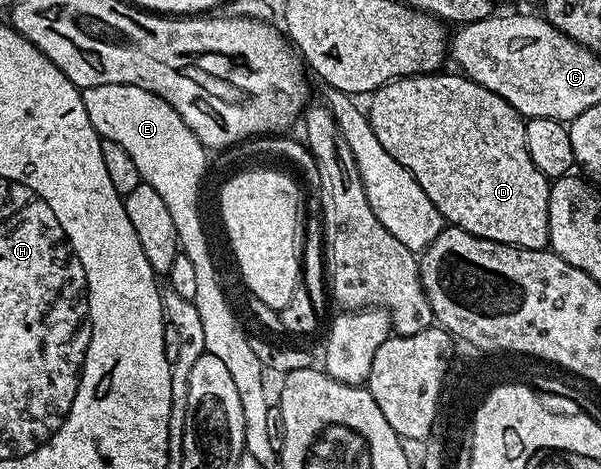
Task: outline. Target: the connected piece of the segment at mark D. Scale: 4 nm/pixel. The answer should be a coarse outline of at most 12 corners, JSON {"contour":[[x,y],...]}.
{"contour":[[465,74],[375,90],[376,139],[449,225],[547,249],[526,119]]}

